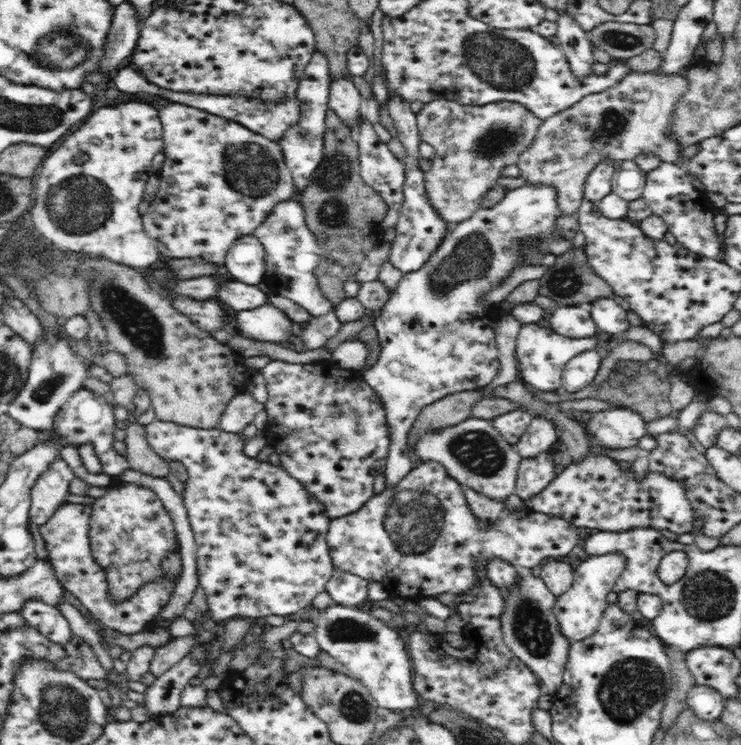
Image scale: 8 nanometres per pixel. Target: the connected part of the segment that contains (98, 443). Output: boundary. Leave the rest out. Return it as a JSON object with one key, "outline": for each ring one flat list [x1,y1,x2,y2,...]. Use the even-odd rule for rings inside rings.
{"outline":[[92,388,77,390,61,406,57,416,53,418,52,430,55,434,60,434,61,438,65,438,66,443,70,443,74,447,83,445,94,446,94,453,96,453,100,463,102,463,103,474,111,477,118,476,124,470,129,469,128,460,114,450,114,432,118,428,116,427,116,417,114,417,112,409,113,407,108,405,103,397,96,394]]}

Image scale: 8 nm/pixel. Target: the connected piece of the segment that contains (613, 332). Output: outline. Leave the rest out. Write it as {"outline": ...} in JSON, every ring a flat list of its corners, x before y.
{"outline":[[612,297,596,299,587,306,594,324,602,332,610,334,612,339,622,340,623,332,631,326,626,319,627,311,624,308,620,307]]}

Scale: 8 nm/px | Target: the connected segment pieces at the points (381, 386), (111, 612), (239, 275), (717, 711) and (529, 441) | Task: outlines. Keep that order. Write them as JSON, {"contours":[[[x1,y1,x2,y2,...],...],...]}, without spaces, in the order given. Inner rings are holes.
{"contours":[[[527,184,508,191,504,195,504,199,497,202,492,208,478,209,469,219,450,225,448,233,445,234,445,241,438,246,437,252,429,258,428,264,426,264,424,268,415,270,412,273,403,273,402,278,398,281,397,287,391,292,390,298,386,301,386,304,375,313,374,324,382,350,380,350,376,363,362,372,362,375,366,384,370,385,370,388,378,393,378,398,382,401,382,408,386,409,386,426,390,429,391,440,386,458,386,468,383,473,384,477,386,477,386,489,396,487,404,479,404,476,407,476,415,468,415,462,412,462,410,459,411,452,408,436,409,430,412,428,414,421,417,420,417,416,421,413,421,410,424,409,425,406,428,406,449,394,454,394,460,391,482,389,483,386,489,385,493,381,493,378,497,376,499,371,499,350,495,344,494,329,492,328,492,320,490,319,491,307,482,305,480,300,482,300,490,290,494,290,500,282,504,282,514,268,523,266,522,260,519,260,518,258,520,244,534,243,536,242,536,238,538,238,541,240,542,244,545,244,545,254,548,254,550,259,553,259,556,255,564,254,572,248,572,243,564,241,562,233,558,233,558,229,556,229,556,218,559,215,561,215,561,212,557,205,557,194,553,186]],[[66,502,39,528,59,584,75,596,91,612,93,618,114,631,131,635,153,629,152,624,168,604,176,588,175,584,162,578,162,582,154,582,154,586,140,586,136,594,125,598,126,602,121,602,122,606,114,606,115,602,110,602,110,591,106,590,106,573,102,574,102,566,94,560,90,550,90,518,90,506]],[[252,234,238,239,225,256,225,266,236,281,249,285,263,282,265,253,258,238]],[[694,685,687,693,687,705,701,719,720,719,725,699,714,688]],[[534,416,516,444,517,454,522,459,538,457,542,452,550,450,557,435,556,425,548,417]]]}

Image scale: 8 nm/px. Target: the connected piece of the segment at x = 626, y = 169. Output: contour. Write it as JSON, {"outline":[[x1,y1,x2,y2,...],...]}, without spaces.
{"outline":[[623,160,616,164,612,177,612,193,628,202,639,199,643,193,643,178,645,172,640,169,636,161]]}

